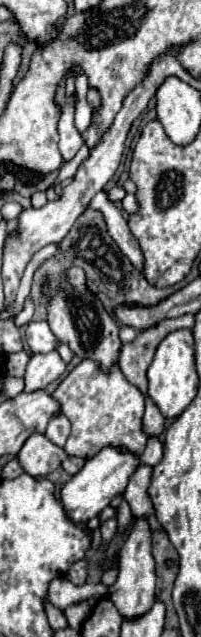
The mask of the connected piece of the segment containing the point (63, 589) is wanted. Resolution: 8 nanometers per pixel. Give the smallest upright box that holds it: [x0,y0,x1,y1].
[49,577,99,609]

